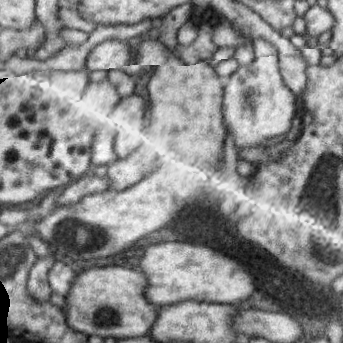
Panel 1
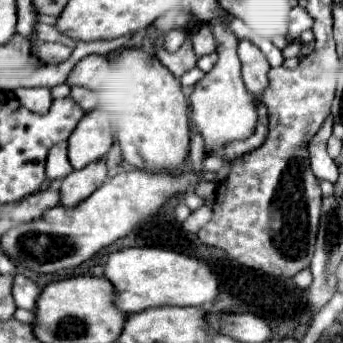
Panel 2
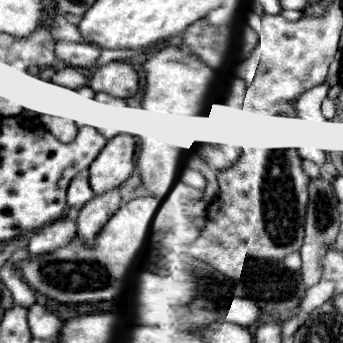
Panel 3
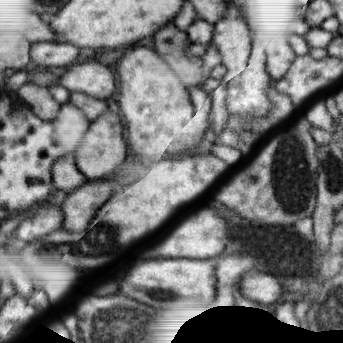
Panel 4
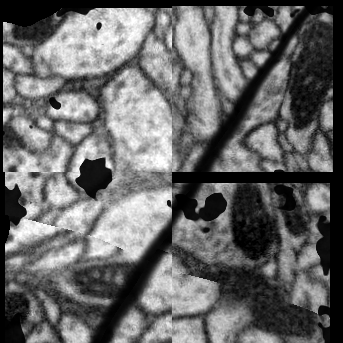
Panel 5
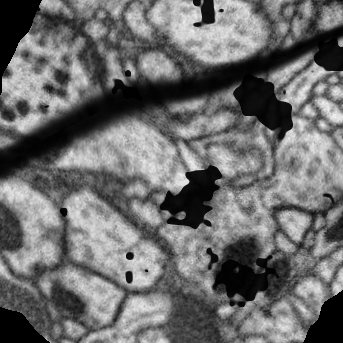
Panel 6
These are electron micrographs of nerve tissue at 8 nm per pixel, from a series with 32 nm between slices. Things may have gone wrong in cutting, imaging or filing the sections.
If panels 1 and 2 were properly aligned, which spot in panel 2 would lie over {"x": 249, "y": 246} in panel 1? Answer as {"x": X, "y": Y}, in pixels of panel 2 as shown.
{"x": 208, "y": 249}

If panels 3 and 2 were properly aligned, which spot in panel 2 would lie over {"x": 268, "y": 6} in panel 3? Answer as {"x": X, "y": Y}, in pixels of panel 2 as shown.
{"x": 273, "y": 57}

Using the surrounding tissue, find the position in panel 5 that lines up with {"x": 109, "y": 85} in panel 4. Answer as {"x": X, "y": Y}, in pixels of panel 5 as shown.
{"x": 93, "y": 108}

